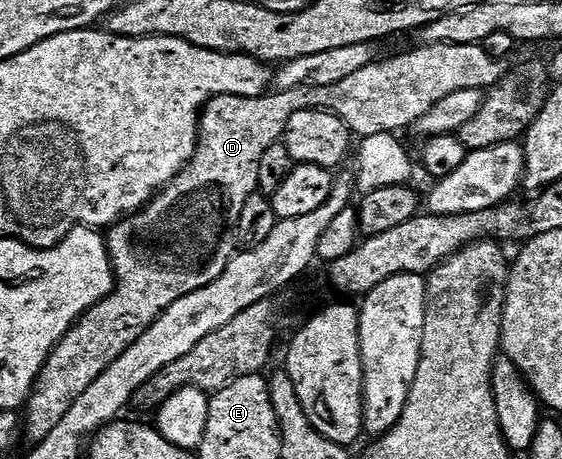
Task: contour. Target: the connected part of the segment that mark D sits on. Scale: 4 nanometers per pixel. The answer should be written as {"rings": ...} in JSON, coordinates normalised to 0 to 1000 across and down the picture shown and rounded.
{"rings":[[[753,94],[749,102],[715,113],[710,122],[694,122],[689,131],[667,129],[662,139],[596,185],[488,196],[464,209],[379,209],[359,237],[352,264],[352,322],[338,355],[251,462],[226,468],[187,508],[189,542],[196,547],[206,617],[176,662],[155,675],[119,719],[84,780],[82,795],[68,817],[66,839],[43,882],[43,950],[53,963],[85,954],[85,946],[107,928],[107,911],[128,893],[128,876],[135,876],[135,867],[142,867],[142,858],[149,858],[149,850],[157,850],[157,841],[171,832],[171,824],[199,789],[206,789],[288,680],[299,675],[315,651],[359,627],[359,590],[379,571],[402,514],[402,495],[407,488],[411,495],[422,481],[427,458],[434,458],[434,440],[459,418],[459,373],[470,327],[504,303],[512,257],[520,257],[520,248],[550,235],[571,235],[603,253],[637,301],[685,288],[708,292],[714,279],[728,270],[730,277],[742,272],[744,261],[754,257],[754,248],[762,248],[776,222],[790,222],[797,205],[811,205],[811,196],[868,196],[890,179],[897,161],[895,133],[868,118],[856,96]]]}

